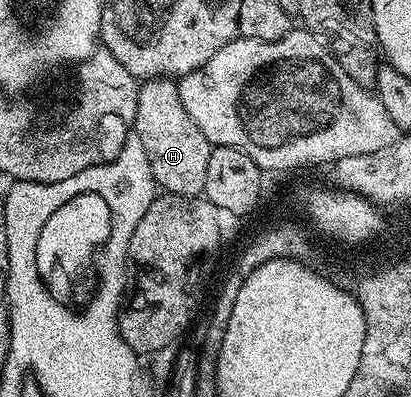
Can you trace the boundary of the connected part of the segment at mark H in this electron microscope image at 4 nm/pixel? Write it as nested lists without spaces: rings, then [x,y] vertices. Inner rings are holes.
[[[157,77],[140,83],[134,133],[146,149],[146,157],[150,157],[150,169],[161,190],[192,198],[203,194],[213,144],[186,113],[175,78]]]

